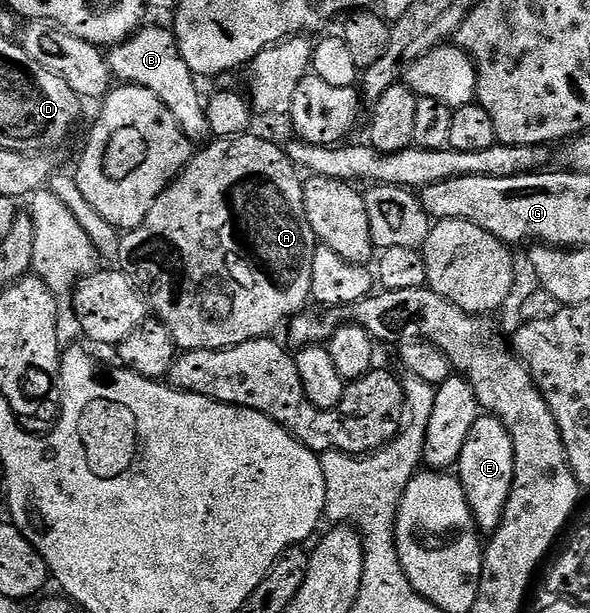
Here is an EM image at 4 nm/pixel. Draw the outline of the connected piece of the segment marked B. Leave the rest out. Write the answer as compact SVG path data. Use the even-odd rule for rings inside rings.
M148 26L139 29L138 33L109 51L110 73L119 83L143 86L148 93L154 94L164 104L164 108L172 112L176 124L186 133L191 143L205 143L211 137L211 132L204 94L198 91L194 83L197 82L196 75L188 68L188 64L184 64L173 33L169 29Z

